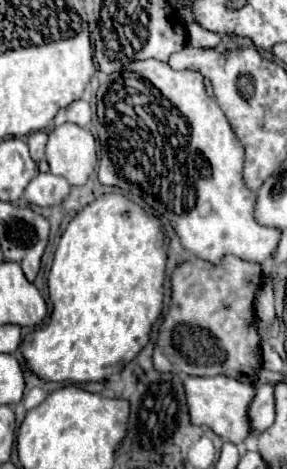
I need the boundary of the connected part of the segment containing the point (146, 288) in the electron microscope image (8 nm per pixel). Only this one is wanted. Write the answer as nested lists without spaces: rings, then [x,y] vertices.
[[[111,192],[111,194],[103,194],[97,200],[93,200],[91,204],[87,204],[83,210],[77,212],[77,216],[69,222],[69,226],[65,228],[61,242],[57,246],[55,252],[55,264],[51,266],[49,272],[49,296],[53,302],[53,312],[46,320],[44,325],[37,327],[23,341],[23,356],[29,364],[29,368],[43,380],[55,380],[55,382],[63,382],[63,380],[71,380],[71,382],[99,382],[109,378],[111,374],[123,370],[125,364],[129,364],[139,352],[141,348],[149,342],[149,332],[153,322],[161,316],[161,308],[163,308],[163,282],[165,282],[165,266],[167,266],[167,248],[169,248],[169,238],[165,234],[165,228],[161,224],[161,220],[149,212],[145,212],[141,206],[137,206],[135,202],[127,200],[125,196]]]

